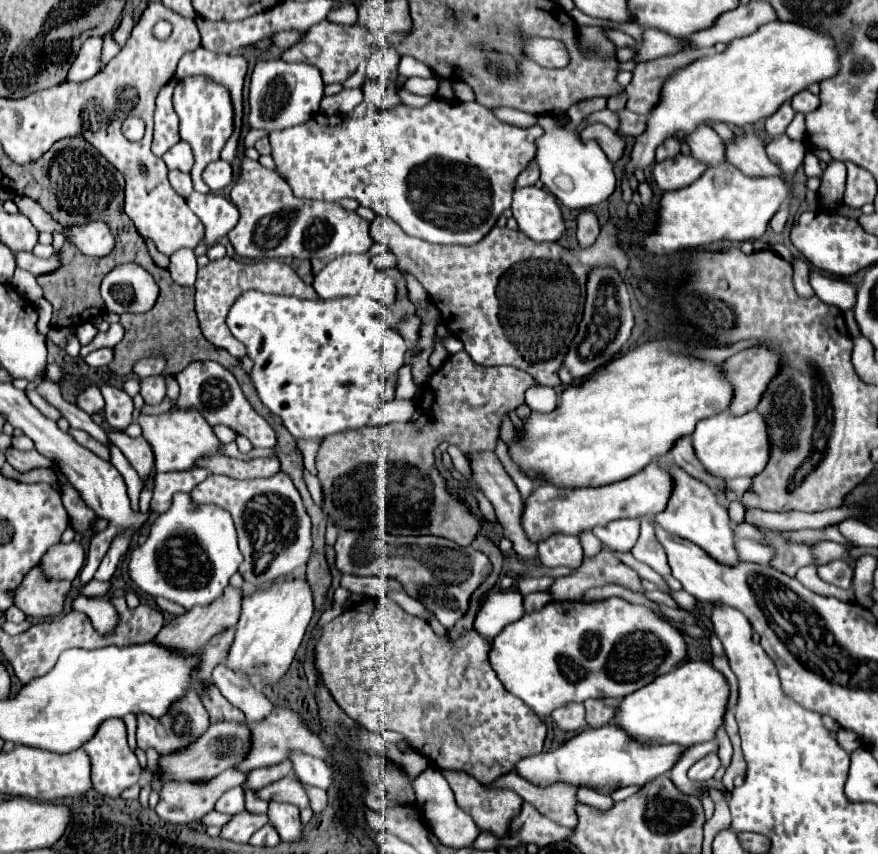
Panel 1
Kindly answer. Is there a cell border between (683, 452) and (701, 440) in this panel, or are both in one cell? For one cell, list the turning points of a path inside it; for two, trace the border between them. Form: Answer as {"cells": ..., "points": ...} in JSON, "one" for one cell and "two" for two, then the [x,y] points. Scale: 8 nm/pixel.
{"cells":"two","points":[[691,435],[694,452],[707,470],[707,473],[725,481]]}

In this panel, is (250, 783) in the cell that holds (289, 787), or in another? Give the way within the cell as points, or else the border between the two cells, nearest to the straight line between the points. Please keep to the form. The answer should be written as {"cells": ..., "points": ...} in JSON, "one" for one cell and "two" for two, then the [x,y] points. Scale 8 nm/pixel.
{"cells":"two","points":[[254,791],[264,788],[264,786],[269,786],[272,782],[277,782],[286,776],[293,775]]}

